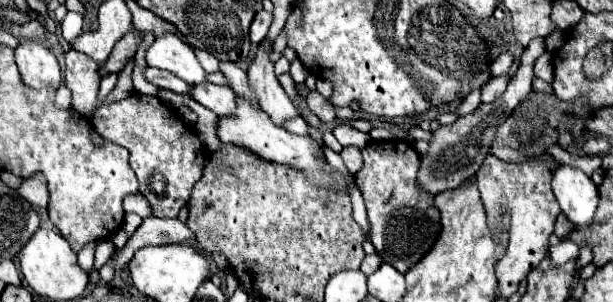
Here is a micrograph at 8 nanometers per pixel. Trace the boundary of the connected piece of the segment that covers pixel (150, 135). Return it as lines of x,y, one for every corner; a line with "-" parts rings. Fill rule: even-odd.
131,94
125,100
103,104
93,114
95,132
129,150
129,166
139,180
139,192
151,204
153,216
175,218
187,204
191,188
201,178
209,150
199,140
197,132
183,124
179,112
161,104
155,96

